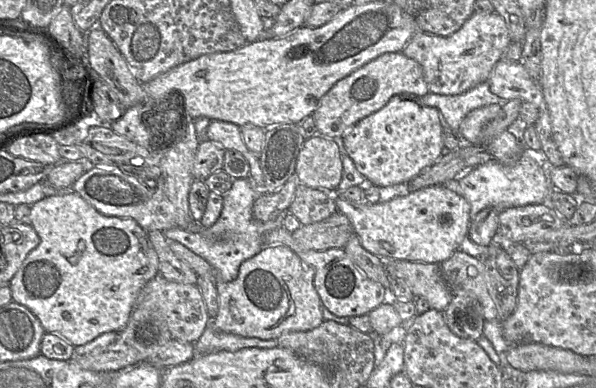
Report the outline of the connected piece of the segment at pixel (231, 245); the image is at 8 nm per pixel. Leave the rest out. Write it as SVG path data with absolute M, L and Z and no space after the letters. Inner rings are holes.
M251 177L234 179L231 188L222 194L223 208L218 220L211 227L203 228L199 232L174 227L163 231L163 233L166 239L179 242L206 260L214 269L217 280L222 282L233 281L238 277L241 264L263 249L261 244L263 233L283 227L283 217L288 213L283 212L266 222L254 219L252 215L253 203L261 194L256 184L252 182Z

